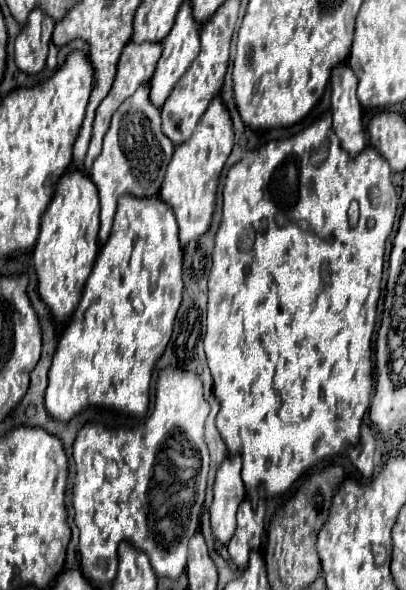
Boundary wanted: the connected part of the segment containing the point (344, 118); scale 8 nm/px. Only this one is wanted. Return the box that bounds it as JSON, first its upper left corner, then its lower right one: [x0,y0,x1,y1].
[332,64,368,156]

